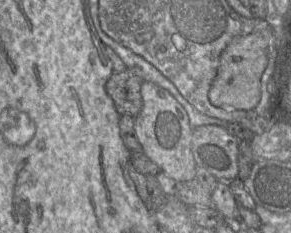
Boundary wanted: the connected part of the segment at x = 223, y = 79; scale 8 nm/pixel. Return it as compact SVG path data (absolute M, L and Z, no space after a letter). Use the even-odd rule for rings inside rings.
M251 33L233 38L220 55L217 74L208 92L212 105L224 109L252 110L261 99L261 77L269 58L269 37Z

